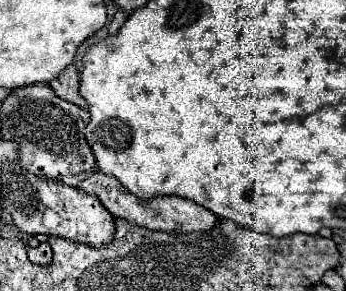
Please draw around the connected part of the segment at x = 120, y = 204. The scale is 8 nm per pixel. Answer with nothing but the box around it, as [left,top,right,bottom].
[79,171,217,233]

